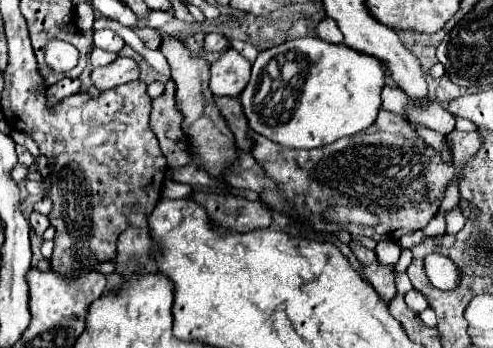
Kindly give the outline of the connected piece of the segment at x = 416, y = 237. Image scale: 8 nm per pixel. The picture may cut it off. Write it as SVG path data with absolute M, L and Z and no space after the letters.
M418 230L402 236L402 238L398 240L398 243L404 249L411 249L416 244L421 243L424 238L424 232L422 230Z

